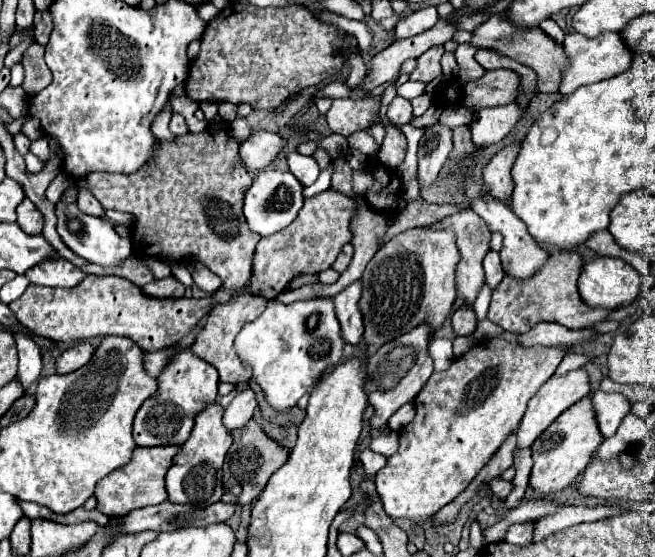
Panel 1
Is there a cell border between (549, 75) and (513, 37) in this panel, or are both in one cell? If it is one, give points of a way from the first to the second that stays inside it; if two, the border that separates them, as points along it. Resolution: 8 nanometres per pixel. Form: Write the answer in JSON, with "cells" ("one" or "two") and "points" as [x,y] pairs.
{"cells":"one","points":[[535,54]]}

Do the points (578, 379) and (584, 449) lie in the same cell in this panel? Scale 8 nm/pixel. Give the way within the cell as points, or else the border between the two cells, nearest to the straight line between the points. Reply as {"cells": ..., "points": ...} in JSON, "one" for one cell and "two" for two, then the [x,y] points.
{"cells":"two","points":[[531,448],[531,444],[566,409],[579,403],[580,399],[589,396]]}

